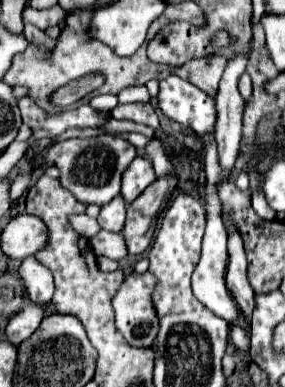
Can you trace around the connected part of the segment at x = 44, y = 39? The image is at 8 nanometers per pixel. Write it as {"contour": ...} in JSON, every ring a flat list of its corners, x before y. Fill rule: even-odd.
{"contour":[[25,24,23,36,25,36,27,42,31,42,33,46,45,46,47,50,53,50,53,48,55,48,55,40,51,40,43,30,39,30,39,28,33,26,33,24]]}

